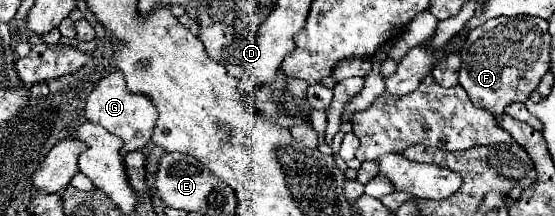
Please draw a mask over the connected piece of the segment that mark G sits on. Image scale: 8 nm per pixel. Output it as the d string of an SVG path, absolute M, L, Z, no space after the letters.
M115 68L115 72L107 74L97 84L97 88L89 94L87 106L85 106L85 118L93 124L101 124L111 134L119 136L123 140L121 154L127 154L131 150L143 150L147 146L147 142L151 140L153 126L155 126L155 106L149 96L145 98L143 94L131 94L125 86L123 72L119 68Z

